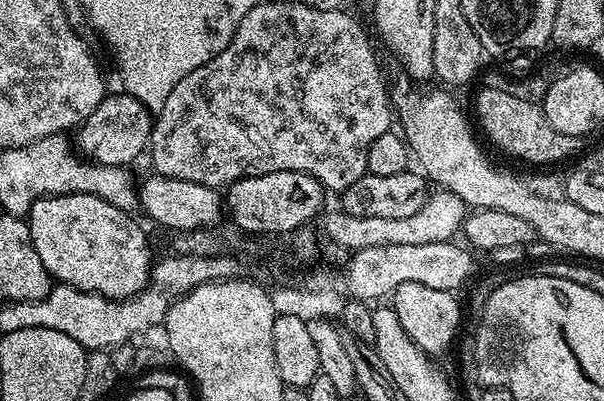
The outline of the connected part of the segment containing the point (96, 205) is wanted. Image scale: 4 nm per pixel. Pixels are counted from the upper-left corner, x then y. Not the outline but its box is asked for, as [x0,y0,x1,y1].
[27,192,155,300]

